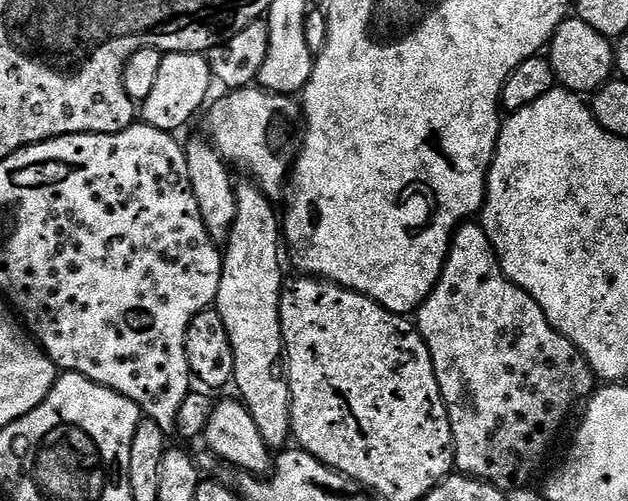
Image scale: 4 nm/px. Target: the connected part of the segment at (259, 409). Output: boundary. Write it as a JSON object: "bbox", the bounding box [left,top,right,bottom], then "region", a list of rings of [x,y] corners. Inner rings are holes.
{"bbox":[214,182,292,449],"region":[[[247,182],[236,183],[234,225],[228,235],[227,243],[222,247],[224,264],[214,309],[222,317],[222,325],[226,325],[226,333],[230,333],[230,349],[234,349],[232,378],[234,387],[240,390],[238,398],[250,413],[250,417],[254,417],[254,425],[258,425],[258,433],[262,433],[262,441],[266,441],[270,449],[280,449],[287,444],[284,442],[289,442],[292,433],[288,376],[285,364],[281,362],[284,354],[284,338],[280,324],[280,293],[286,282],[286,274],[284,275],[283,269],[280,268],[282,219],[278,211],[272,208],[275,207],[273,200],[269,199],[255,182]]]}

